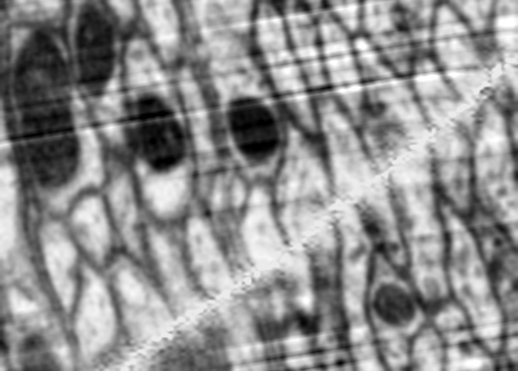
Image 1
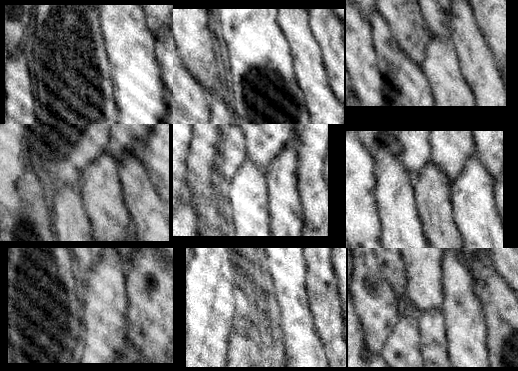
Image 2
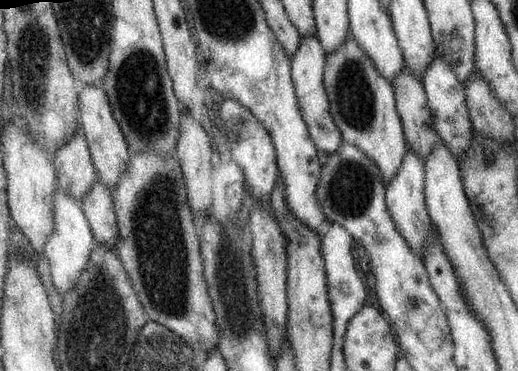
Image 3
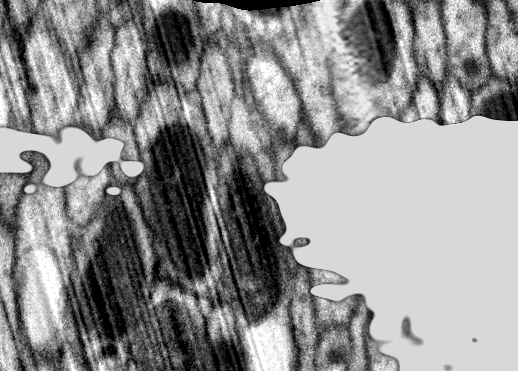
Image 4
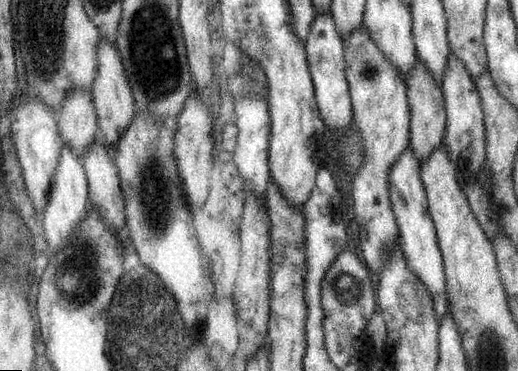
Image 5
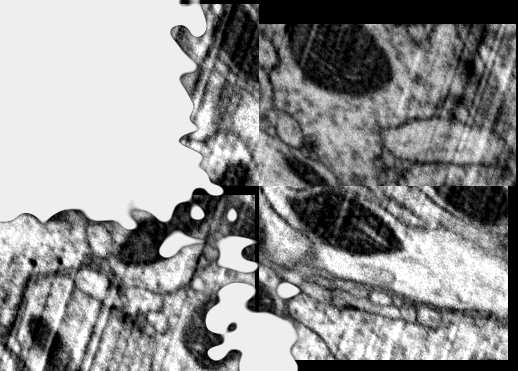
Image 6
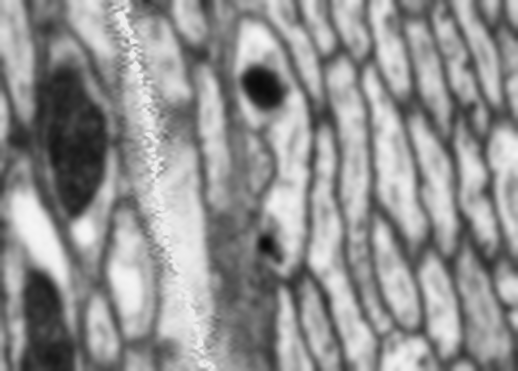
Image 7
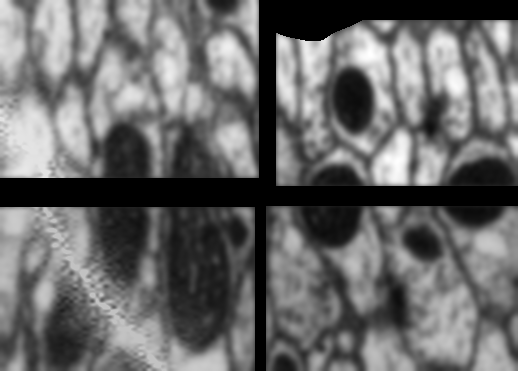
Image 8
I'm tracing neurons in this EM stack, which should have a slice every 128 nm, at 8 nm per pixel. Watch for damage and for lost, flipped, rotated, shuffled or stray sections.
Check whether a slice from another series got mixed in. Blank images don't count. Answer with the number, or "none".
6

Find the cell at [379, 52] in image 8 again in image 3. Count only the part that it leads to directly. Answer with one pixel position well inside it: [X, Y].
[360, 101]

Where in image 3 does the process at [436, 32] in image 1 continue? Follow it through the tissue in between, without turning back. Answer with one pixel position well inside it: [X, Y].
[451, 23]

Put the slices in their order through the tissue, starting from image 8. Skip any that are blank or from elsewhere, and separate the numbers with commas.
8, 4, 3, 5, 1, 2, 7

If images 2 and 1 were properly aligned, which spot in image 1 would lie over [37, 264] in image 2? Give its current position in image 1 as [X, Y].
[32, 331]

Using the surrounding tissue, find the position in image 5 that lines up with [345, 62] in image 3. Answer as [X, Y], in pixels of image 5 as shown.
[357, 18]

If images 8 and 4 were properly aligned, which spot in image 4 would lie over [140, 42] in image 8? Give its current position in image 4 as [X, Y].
[181, 37]

